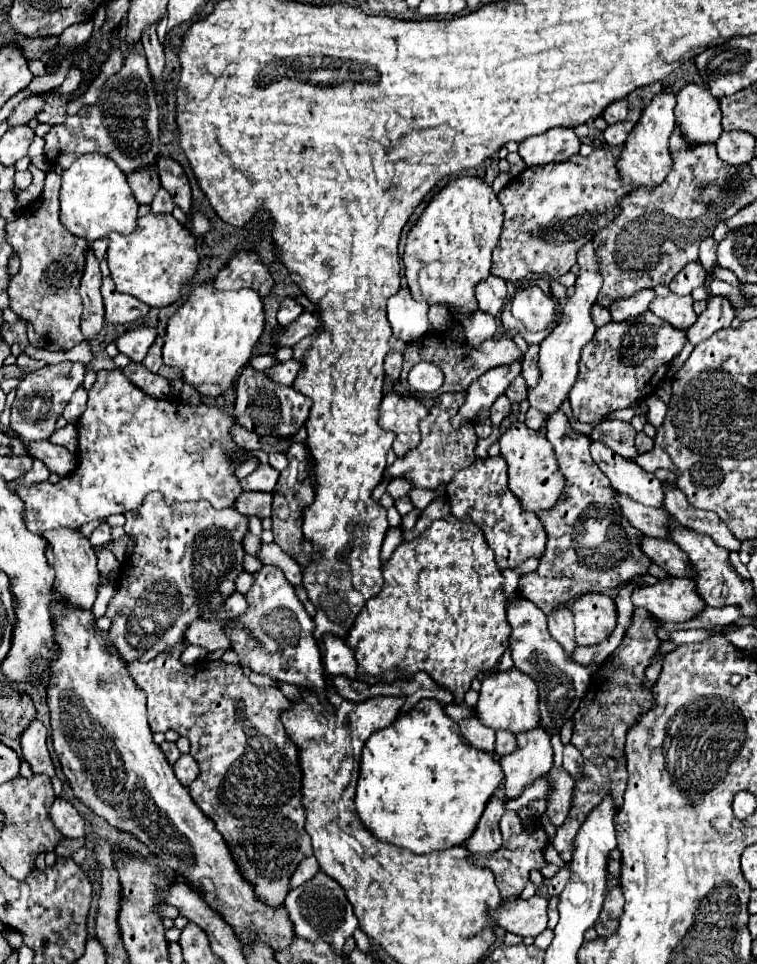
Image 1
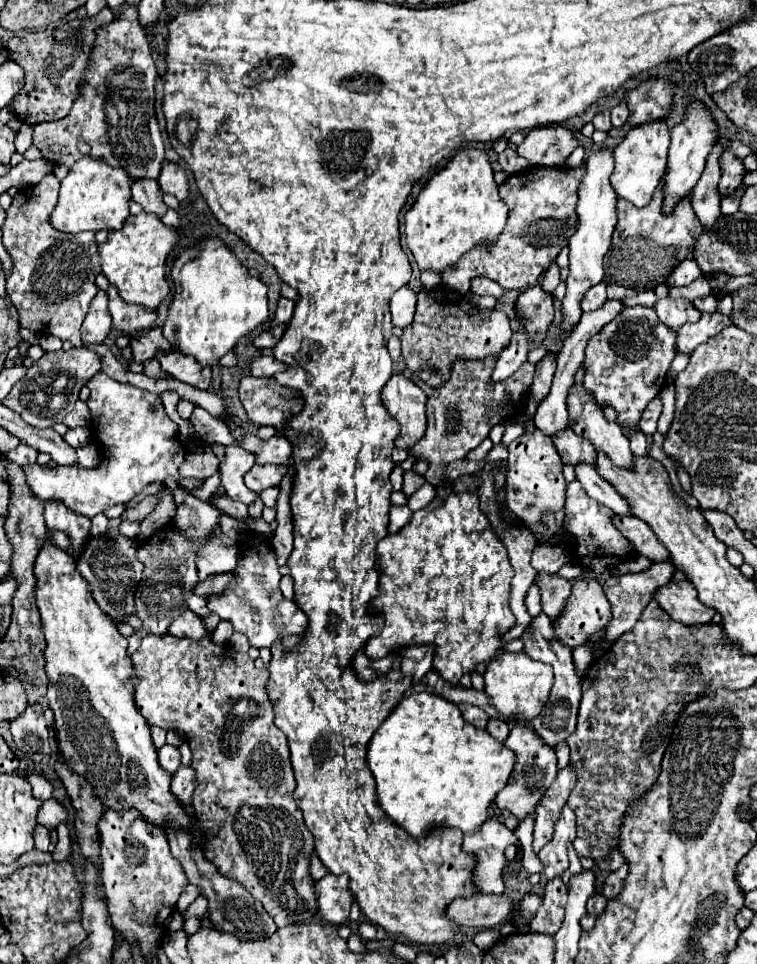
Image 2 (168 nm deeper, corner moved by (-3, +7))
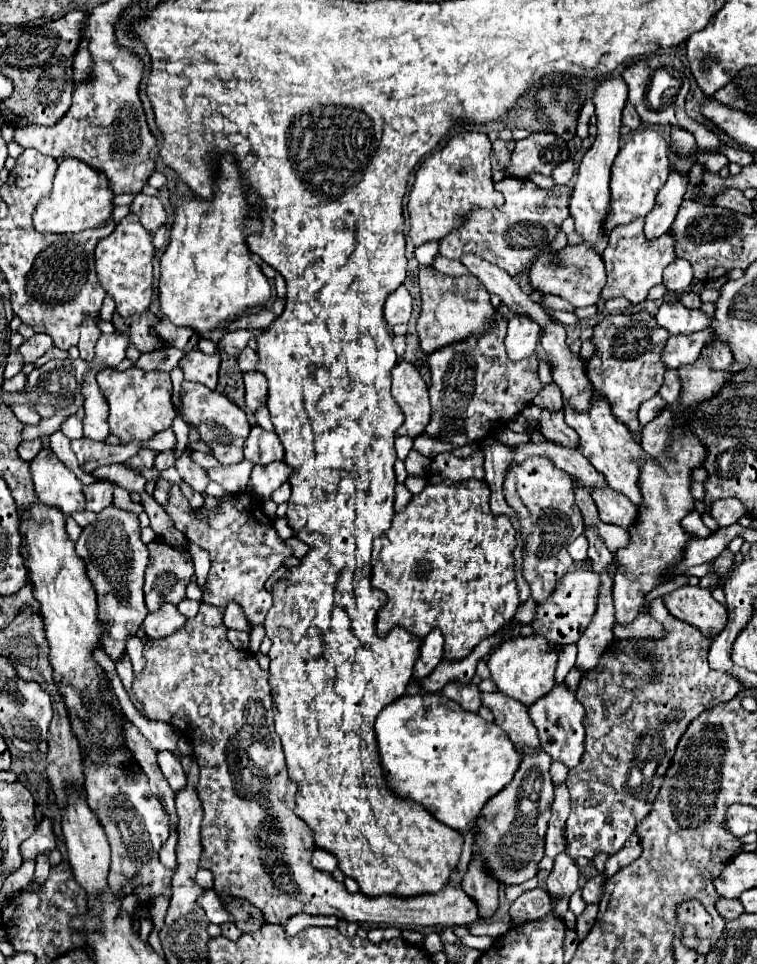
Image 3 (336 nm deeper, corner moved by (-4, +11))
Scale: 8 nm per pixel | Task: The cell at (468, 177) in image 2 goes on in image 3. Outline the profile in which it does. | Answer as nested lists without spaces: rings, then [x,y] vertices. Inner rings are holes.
[[[462,131],[456,133],[442,149],[434,151],[416,171],[416,181],[408,197],[410,237],[414,245],[440,241],[462,223],[462,217],[474,207],[500,207],[502,195],[492,187],[490,169],[492,143],[486,133]]]

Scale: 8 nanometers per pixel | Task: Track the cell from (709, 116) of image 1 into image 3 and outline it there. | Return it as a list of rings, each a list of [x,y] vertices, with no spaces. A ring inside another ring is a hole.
[[[672,171],[666,185],[656,195],[654,209],[650,211],[650,215],[646,215],[644,235],[648,241],[662,237],[670,229],[670,223],[674,221],[674,215],[678,213],[678,209],[682,205],[682,195],[684,195],[686,187],[688,187],[688,181],[682,179],[682,175],[678,177]]]

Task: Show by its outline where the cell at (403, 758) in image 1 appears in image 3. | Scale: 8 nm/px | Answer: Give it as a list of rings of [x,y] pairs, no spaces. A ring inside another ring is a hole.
[[[440,693],[404,695],[384,707],[376,719],[376,739],[392,791],[420,803],[436,821],[456,831],[466,829],[480,815],[486,801],[512,781],[522,761],[496,723],[484,721]]]

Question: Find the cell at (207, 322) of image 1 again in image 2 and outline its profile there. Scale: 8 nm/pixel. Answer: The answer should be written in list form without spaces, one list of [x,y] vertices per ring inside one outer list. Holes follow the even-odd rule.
[[[205,239],[195,247],[183,249],[183,253],[173,263],[171,275],[175,281],[175,297],[169,307],[167,323],[163,325],[163,335],[171,341],[175,351],[197,359],[201,367],[215,367],[225,353],[235,349],[239,339],[269,319],[267,285],[251,277],[247,267],[243,267],[241,261],[219,239]]]

